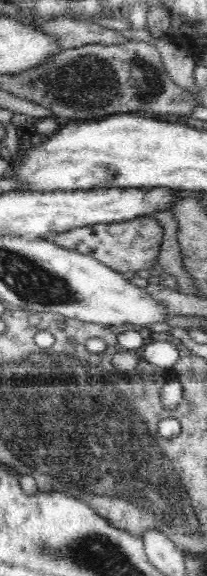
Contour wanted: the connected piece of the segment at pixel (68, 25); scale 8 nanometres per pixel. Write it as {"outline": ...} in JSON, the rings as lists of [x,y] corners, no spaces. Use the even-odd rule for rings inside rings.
{"outline":[[[60,16],[36,24],[34,29],[55,37],[61,49],[72,49],[88,44],[112,45],[129,40],[122,35],[120,30],[103,28],[100,24],[72,19],[68,16]]]}

